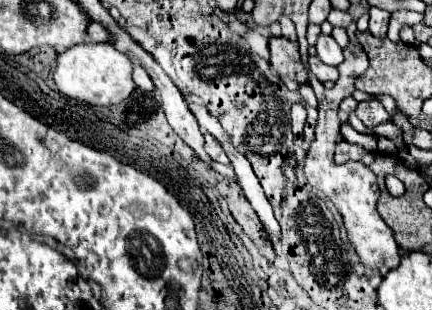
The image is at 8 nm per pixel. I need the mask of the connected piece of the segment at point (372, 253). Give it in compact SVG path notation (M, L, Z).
M349 42L349 46L343 50L343 54L345 54L345 62L339 66L341 76L339 76L337 84L331 90L325 90L325 98L319 100L319 120L317 120L317 128L315 128L315 142L307 150L303 172L307 176L307 182L313 188L325 192L325 196L339 210L339 214L343 216L345 228L347 228L349 244L357 252L361 264L365 266L365 272L371 274L371 272L379 270L381 266L385 266L387 270L397 268L399 262L401 262L401 252L399 252L397 242L393 240L391 228L377 214L375 204L377 204L377 198L379 198L379 188L377 188L375 174L361 162L349 161L342 165L333 162L333 148L335 148L335 140L339 136L339 126L341 126L341 122L337 118L339 104L345 96L349 96L355 90L355 86L353 86L355 80L369 66L367 54L363 52L363 48L359 44Z

